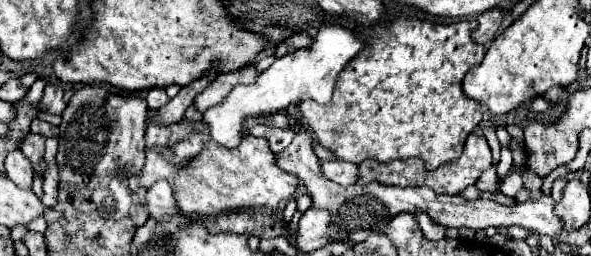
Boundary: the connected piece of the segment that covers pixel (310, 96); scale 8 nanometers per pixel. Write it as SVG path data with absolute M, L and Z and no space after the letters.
M321 24L319 32L313 36L311 46L299 48L291 54L277 58L265 72L261 72L261 76L255 84L235 86L225 102L203 112L203 120L211 128L209 136L193 134L189 140L177 142L175 148L171 150L171 160L175 164L181 164L181 166L187 164L187 160L191 156L195 156L203 148L203 142L207 142L207 140L215 140L221 146L235 148L245 134L243 122L285 110L291 102L315 100L317 104L327 104L331 100L331 92L333 92L333 86L337 82L339 72L345 68L345 64L351 58L357 56L357 52L361 48L363 48L363 40L359 40L353 30L349 30L341 24Z

